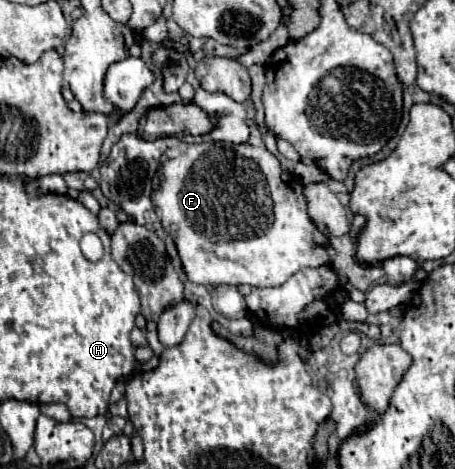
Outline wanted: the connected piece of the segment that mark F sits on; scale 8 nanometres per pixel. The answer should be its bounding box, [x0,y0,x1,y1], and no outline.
[152,141,336,287]

